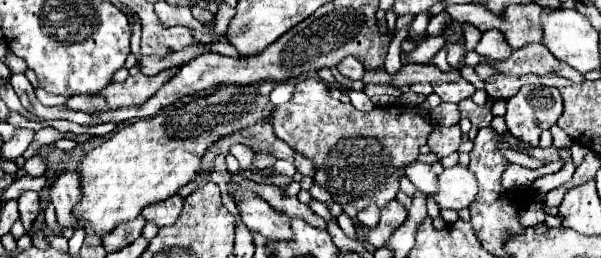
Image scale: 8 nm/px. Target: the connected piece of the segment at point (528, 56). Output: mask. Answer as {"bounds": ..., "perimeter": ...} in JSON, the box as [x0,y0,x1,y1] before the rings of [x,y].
{"bounds":[481,43,583,81],"perimeter":[[[527,43],[521,49],[515,49],[503,61],[497,61],[491,57],[481,57],[481,63],[495,67],[499,73],[515,75],[515,77],[521,77],[527,73],[535,73],[535,75],[557,73],[571,81],[583,81],[581,73],[577,73],[573,67],[565,65],[563,61],[557,61],[557,57],[553,57],[541,43]]]}

